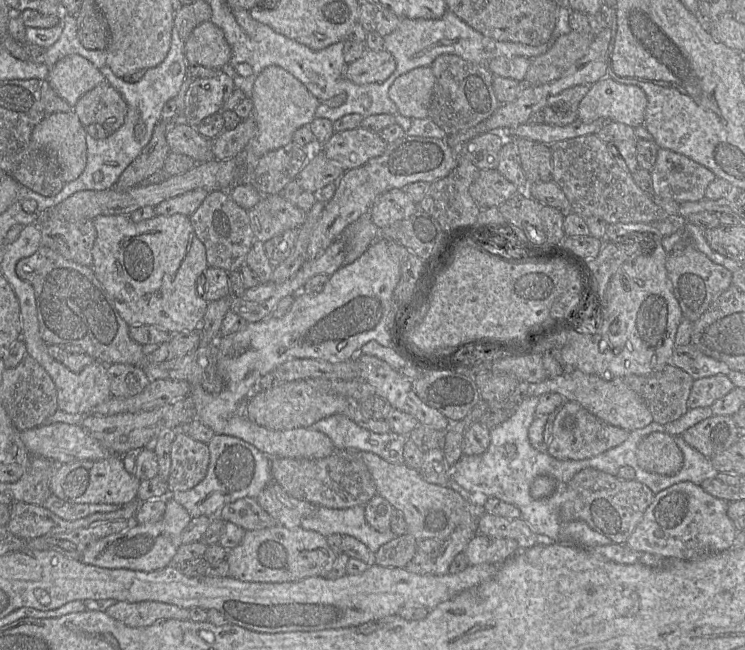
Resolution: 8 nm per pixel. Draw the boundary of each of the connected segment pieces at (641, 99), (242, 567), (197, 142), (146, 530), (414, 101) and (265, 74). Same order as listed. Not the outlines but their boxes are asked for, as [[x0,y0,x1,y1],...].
[[577,77,647,128],[226,526,337,583],[166,121,214,163],[81,497,191,572],[388,66,435,119],[234,66,318,183]]

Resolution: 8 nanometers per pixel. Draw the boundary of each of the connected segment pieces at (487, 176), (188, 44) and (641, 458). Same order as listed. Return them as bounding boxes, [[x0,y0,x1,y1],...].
[[469,169,520,210],[184,20,231,69],[636,432,684,476]]

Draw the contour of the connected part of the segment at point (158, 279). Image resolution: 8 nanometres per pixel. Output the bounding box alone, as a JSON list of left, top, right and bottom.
[92,215,209,334]

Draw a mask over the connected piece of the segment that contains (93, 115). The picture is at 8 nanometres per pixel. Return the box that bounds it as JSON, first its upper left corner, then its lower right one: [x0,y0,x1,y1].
[73,82,128,134]

